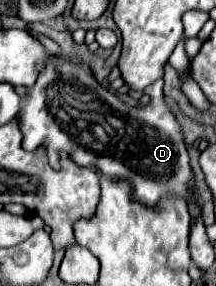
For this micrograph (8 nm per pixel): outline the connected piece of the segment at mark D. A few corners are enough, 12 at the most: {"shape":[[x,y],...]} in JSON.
{"shape":[[69,58],[21,108],[23,148],[187,200],[189,154],[163,100],[131,108]]}

